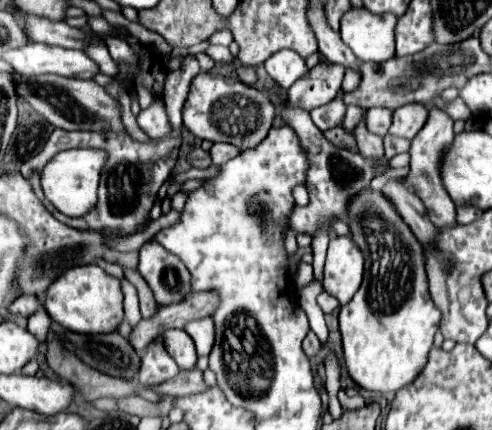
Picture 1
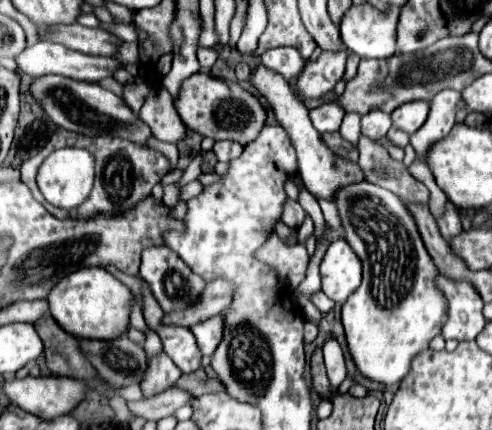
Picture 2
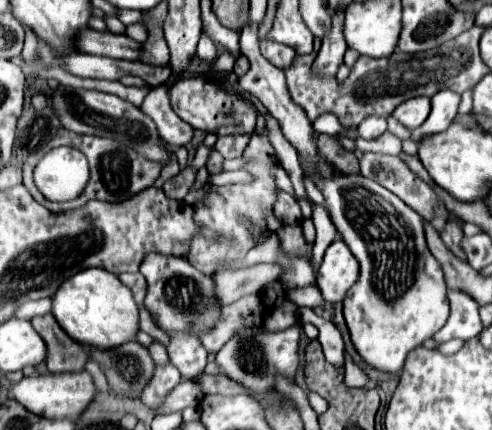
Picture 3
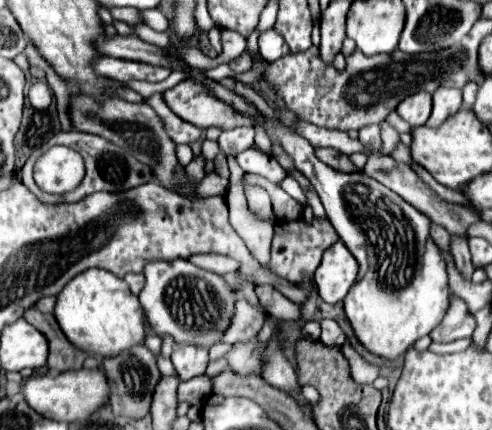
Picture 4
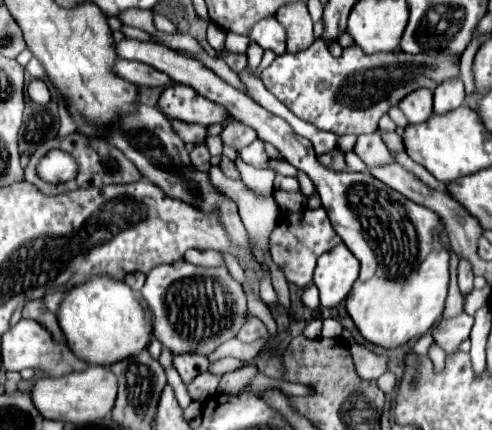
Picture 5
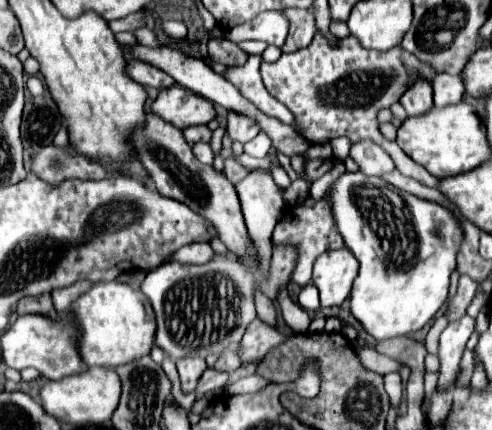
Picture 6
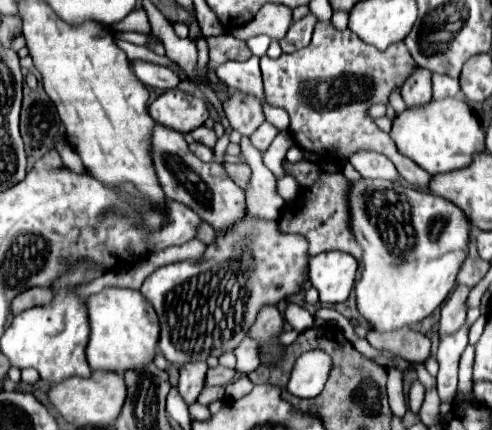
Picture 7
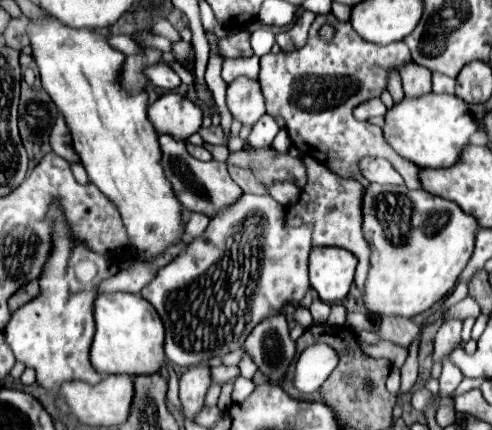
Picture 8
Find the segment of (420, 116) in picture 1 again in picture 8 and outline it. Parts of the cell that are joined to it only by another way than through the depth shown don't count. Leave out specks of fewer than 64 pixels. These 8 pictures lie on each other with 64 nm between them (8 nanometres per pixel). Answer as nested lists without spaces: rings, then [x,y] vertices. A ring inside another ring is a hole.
[[[414,62],[406,64],[400,68],[400,76],[402,76],[402,86],[404,86],[404,94],[406,96],[426,96],[426,92],[432,92],[430,86],[430,70],[422,68]]]

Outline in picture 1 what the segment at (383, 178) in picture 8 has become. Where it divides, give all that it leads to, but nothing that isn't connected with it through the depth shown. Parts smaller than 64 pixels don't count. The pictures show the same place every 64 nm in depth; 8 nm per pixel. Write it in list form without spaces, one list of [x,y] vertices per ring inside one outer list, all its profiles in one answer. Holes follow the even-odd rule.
[[[370,108],[366,112],[366,122],[368,122],[368,130],[378,134],[378,136],[386,136],[388,128],[390,128],[390,122],[392,122],[392,110],[388,108]]]

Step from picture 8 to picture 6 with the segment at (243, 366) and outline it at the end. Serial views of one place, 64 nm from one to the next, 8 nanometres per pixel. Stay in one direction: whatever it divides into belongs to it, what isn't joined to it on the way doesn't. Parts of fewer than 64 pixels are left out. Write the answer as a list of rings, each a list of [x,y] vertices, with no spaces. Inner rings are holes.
[[[252,320],[252,324],[246,328],[242,337],[241,346],[246,357],[240,357],[242,362],[257,362],[270,348],[286,342],[286,336],[282,336],[276,328],[264,324],[262,320]]]

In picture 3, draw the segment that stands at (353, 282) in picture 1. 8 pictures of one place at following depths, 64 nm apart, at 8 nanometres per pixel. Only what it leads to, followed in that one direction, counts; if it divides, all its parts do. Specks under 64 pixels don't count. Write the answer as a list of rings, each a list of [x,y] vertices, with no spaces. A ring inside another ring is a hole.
[[[334,240],[318,270],[318,288],[328,302],[342,302],[346,292],[358,280],[358,260],[352,256],[344,240]]]

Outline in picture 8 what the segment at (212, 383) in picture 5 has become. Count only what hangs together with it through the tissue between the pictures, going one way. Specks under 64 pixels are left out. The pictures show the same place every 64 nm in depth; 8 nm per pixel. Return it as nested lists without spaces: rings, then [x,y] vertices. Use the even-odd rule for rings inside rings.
[[[218,366],[218,368],[212,368],[212,382],[216,384],[226,384],[226,382],[232,382],[236,380],[240,374],[238,366]]]

